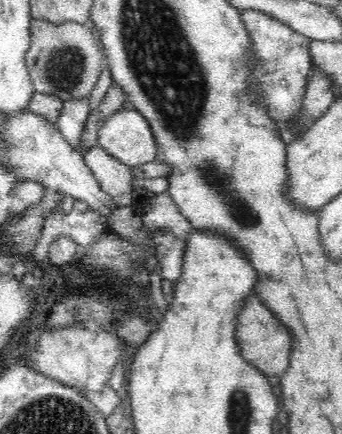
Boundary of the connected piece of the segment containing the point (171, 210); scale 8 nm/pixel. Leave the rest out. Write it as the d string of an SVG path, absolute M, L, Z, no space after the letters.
M167 191L151 198L145 207L145 221L148 235L164 227L170 229L176 239L187 240L194 230L192 223L179 211Z

